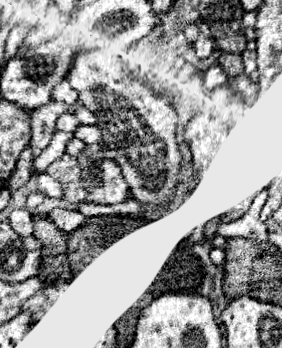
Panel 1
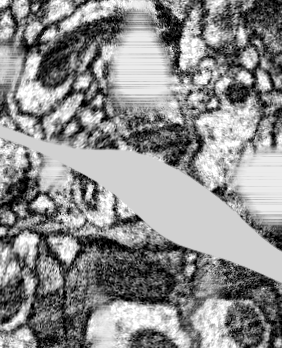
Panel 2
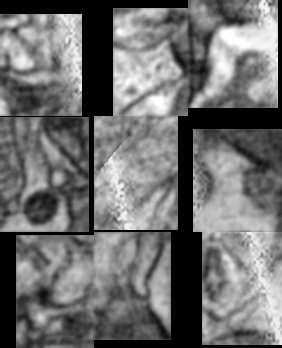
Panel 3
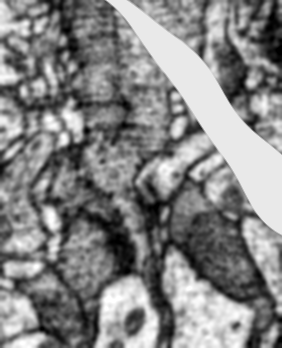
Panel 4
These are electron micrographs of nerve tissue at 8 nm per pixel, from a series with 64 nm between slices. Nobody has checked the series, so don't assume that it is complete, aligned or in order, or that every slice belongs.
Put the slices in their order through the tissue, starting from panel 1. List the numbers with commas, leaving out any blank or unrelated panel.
1, 2, 3, 4

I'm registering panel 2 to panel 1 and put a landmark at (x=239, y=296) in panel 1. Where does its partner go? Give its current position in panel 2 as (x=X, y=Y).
(x=213, y=300)

